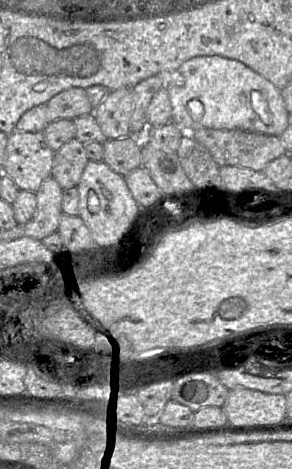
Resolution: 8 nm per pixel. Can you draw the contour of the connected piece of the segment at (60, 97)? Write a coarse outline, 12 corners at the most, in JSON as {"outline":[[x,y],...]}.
{"outline":[[83,88],[46,102],[47,123],[94,111]]}

